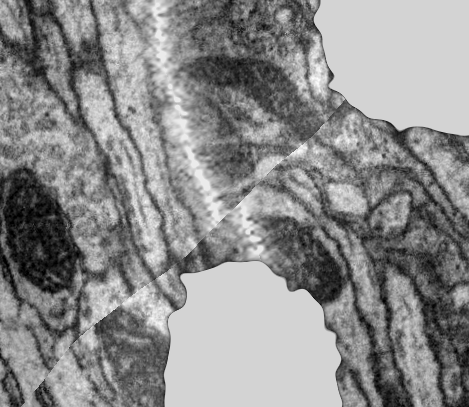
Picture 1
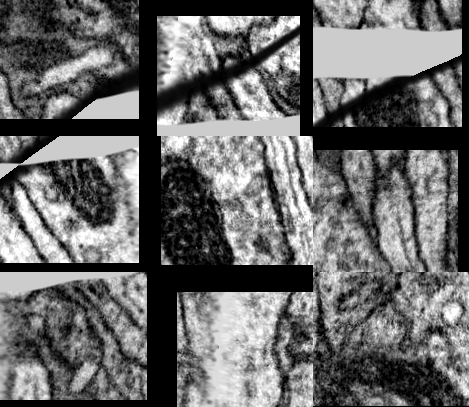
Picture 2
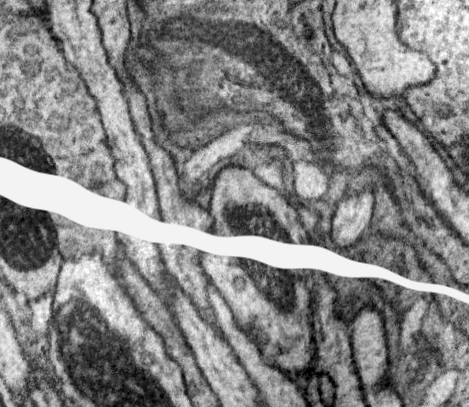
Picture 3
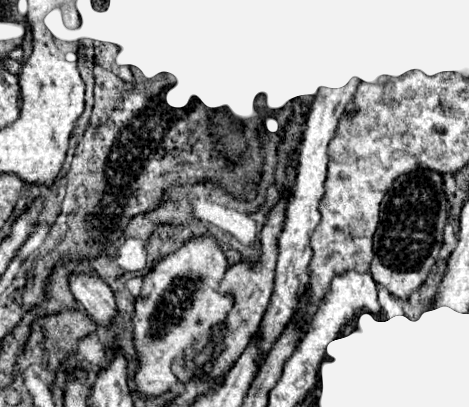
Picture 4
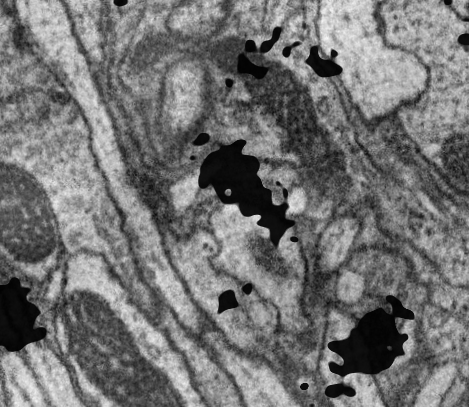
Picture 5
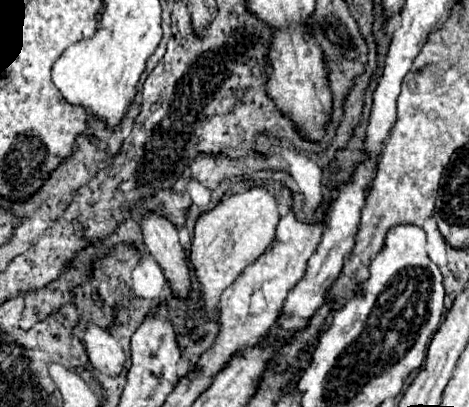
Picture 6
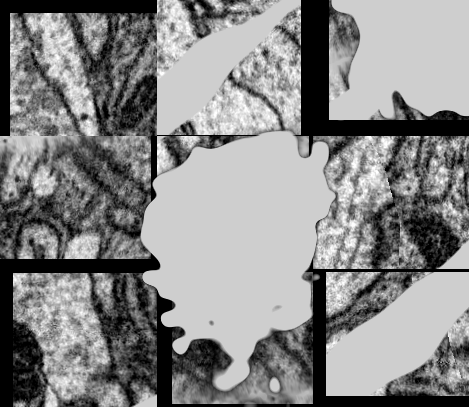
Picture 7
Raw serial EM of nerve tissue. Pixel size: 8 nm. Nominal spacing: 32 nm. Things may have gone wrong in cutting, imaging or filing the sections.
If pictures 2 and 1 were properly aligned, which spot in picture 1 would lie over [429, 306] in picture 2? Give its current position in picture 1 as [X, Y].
[261, 12]

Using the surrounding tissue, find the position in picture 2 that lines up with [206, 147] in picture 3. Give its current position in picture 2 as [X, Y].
[39, 75]

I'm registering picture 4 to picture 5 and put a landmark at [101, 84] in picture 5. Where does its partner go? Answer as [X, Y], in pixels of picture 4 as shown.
[306, 110]

